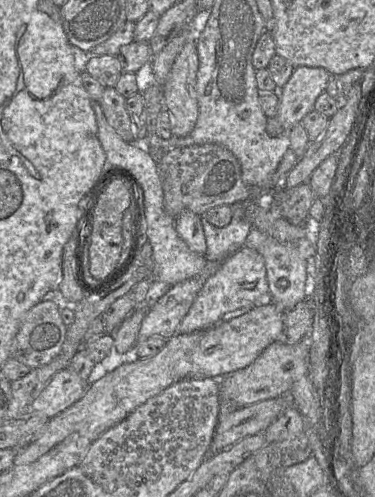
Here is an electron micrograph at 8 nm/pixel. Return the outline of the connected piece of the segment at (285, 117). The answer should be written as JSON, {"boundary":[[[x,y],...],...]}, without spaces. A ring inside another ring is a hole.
{"boundary":[[[295,67],[288,82],[279,90],[277,119],[291,129],[314,109],[316,99],[322,94],[332,75],[321,67]]]}

